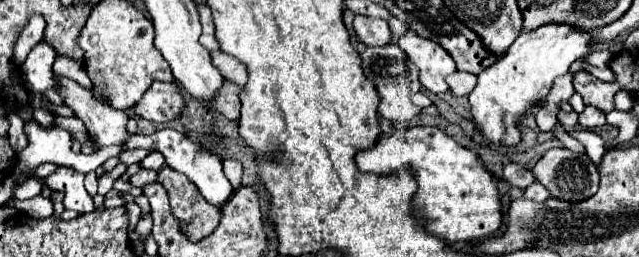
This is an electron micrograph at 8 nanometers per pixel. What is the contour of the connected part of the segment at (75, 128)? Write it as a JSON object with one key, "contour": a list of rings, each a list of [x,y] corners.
{"contour":[[[55,118],[55,126],[57,128],[63,128],[63,130],[69,130],[69,132],[73,132],[75,136],[77,136],[77,140],[79,142],[83,142],[83,144],[89,144],[89,146],[93,147],[94,152],[97,152],[98,148],[95,148],[93,142],[91,142],[90,138],[87,138],[87,132],[85,132],[85,126],[79,122],[79,118]]]}

